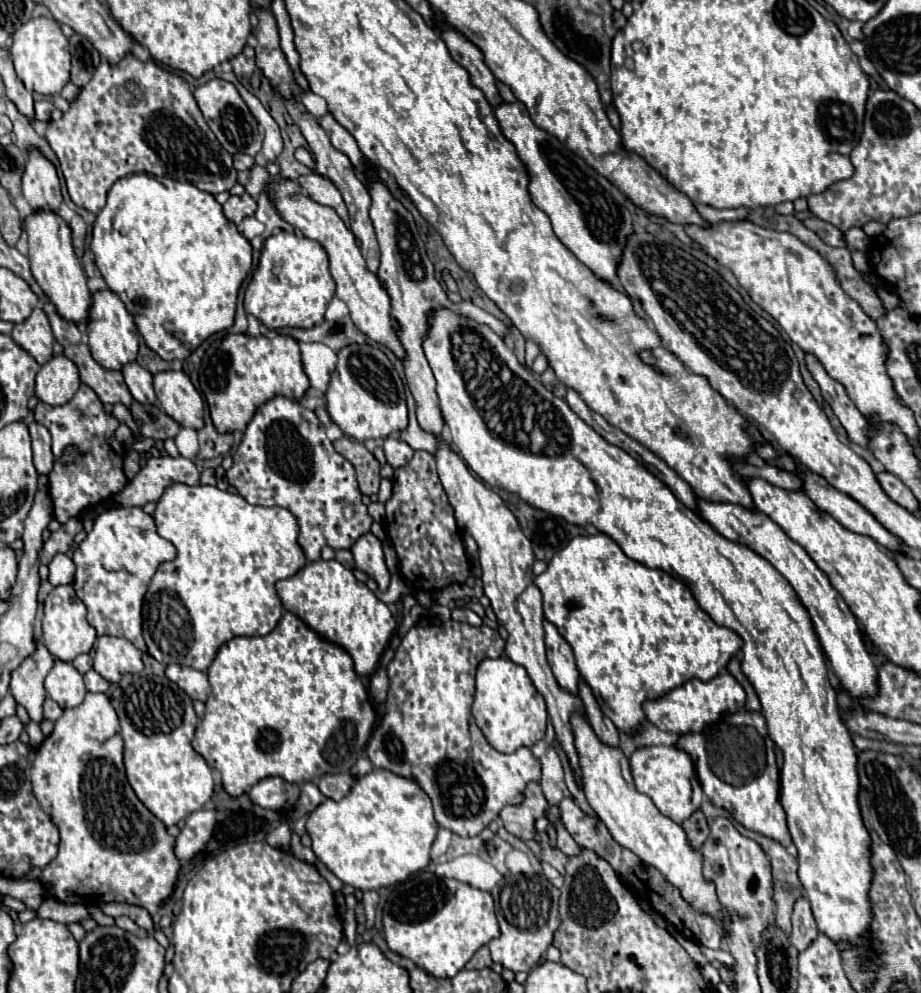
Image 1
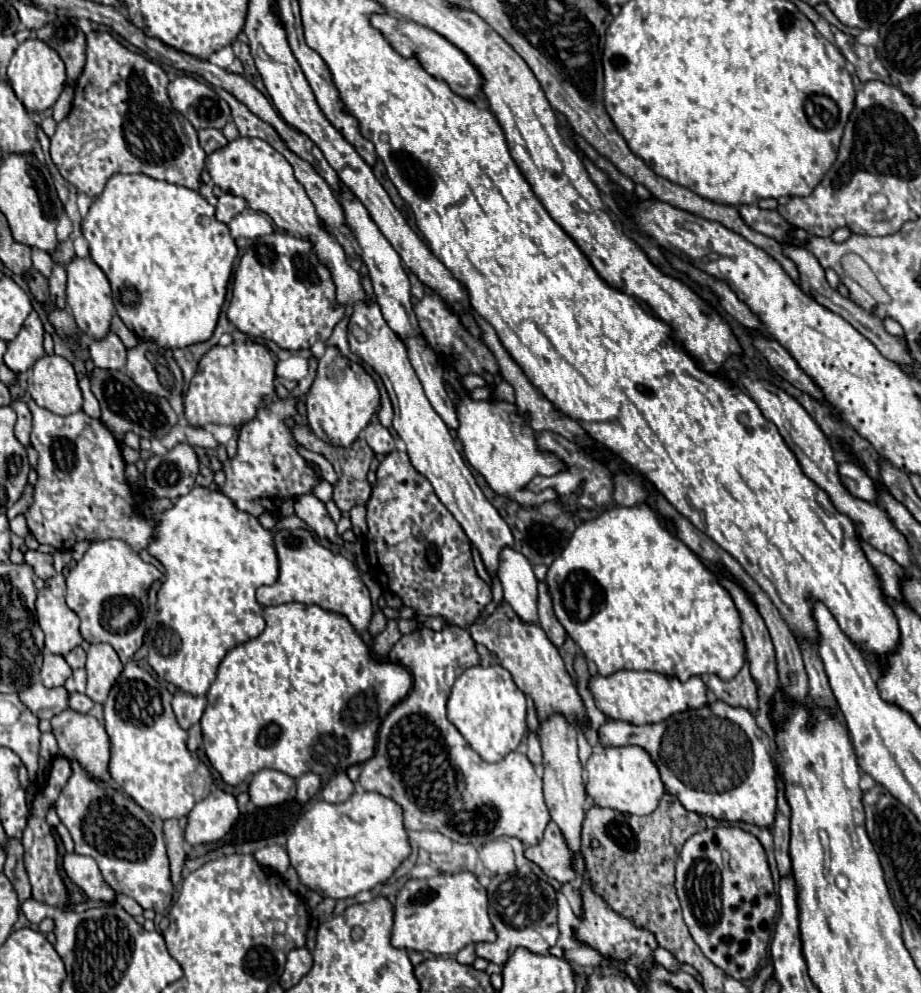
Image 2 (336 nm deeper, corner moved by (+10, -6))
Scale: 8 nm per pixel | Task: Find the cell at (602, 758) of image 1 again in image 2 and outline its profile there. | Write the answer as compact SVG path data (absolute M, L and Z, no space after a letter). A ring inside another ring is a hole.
M501 602L481 624L469 626L469 634L475 642L485 644L493 654L497 654L501 666L509 670L515 684L533 698L537 706L537 716L541 720L545 720L545 716L551 716L551 712L561 712L563 716L573 718L579 728L583 726L585 712L577 688L567 674L557 648L551 644L539 624L523 622L507 602Z

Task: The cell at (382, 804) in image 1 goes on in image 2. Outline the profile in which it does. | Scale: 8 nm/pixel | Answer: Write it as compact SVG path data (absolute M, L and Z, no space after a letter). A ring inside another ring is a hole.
M355 792L347 802L331 804L315 800L313 806L297 820L291 836L287 838L287 854L301 884L315 890L321 896L341 900L353 898L363 890L373 890L379 882L389 880L395 868L411 854L407 832L401 820L401 808L379 792Z

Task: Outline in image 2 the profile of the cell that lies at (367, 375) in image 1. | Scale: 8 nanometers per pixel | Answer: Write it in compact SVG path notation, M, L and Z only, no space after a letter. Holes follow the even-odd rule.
M333 350L319 360L317 376L309 392L305 394L305 406L313 434L327 444L347 448L357 438L357 434L371 422L371 416L377 414L379 390L361 364L355 364Z

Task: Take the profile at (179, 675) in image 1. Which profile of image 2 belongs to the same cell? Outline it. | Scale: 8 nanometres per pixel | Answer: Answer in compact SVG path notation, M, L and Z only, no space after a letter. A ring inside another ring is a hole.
M177 692L173 698L173 712L181 728L191 728L201 720L201 714L207 706L205 696L191 696L185 692Z

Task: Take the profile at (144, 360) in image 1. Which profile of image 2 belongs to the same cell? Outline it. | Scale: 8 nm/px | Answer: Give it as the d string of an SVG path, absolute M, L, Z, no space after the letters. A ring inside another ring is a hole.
M115 314L113 320L111 320L111 330L121 338L121 342L127 346L127 348L133 348L133 344L139 342L139 338L121 322L121 318Z

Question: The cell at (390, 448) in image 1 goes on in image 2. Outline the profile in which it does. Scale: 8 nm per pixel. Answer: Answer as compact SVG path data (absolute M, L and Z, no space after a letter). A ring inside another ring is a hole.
M371 422L371 424L365 428L365 442L367 442L367 444L375 450L375 454L379 454L379 456L389 454L389 452L393 450L393 446L395 446L393 436L389 434L389 430L383 428L379 422L377 422L377 424Z

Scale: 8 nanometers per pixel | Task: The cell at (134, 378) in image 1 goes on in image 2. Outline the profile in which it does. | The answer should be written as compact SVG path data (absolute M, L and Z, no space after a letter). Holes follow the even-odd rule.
M109 332L101 340L91 340L87 348L89 348L89 354L97 368L105 368L105 370L123 370L125 368L127 348L115 332Z

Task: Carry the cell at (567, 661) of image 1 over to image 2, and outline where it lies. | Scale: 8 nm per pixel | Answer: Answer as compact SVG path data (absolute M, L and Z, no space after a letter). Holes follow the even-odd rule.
M505 546L499 552L497 576L499 576L503 590L505 590L505 602L511 604L511 608L519 614L521 620L537 622L537 578L533 574L533 566L529 564L529 560L521 552L517 552L515 548Z

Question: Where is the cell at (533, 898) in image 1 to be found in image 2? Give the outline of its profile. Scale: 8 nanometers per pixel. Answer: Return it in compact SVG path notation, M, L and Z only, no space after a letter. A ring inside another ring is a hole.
M529 872L527 876L503 874L491 880L491 884L487 886L487 894L489 894L489 918L497 930L497 940L491 944L489 942L475 944L477 956L495 964L505 964L505 960L521 946L537 954L547 954L549 948L555 946L559 938L559 928L557 928L555 888L551 884L539 880L533 872Z

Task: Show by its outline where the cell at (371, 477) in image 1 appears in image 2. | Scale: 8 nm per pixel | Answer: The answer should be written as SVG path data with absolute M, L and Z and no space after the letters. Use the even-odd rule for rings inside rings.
M295 424L291 428L291 436L295 438L297 444L301 444L303 448L307 448L311 452L317 452L317 454L325 456L333 464L333 468L337 472L337 478L339 478L337 484L335 484L335 488L333 488L333 500L335 500L335 504L337 504L337 508L341 512L349 512L353 506L365 504L369 500L369 496L371 496L371 484L367 482L367 472L369 472L369 464L371 464L375 452L365 444L365 440L357 438L349 446L349 450L347 448L339 448L339 446L331 446L331 444L319 440L305 424Z

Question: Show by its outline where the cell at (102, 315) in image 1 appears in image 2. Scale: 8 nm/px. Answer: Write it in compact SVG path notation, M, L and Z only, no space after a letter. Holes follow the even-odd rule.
M75 256L67 264L65 270L67 270L67 306L73 312L79 330L83 330L89 338L105 336L109 332L111 318L113 318L113 312L115 312L107 276L103 274L103 270L89 256L87 258Z

